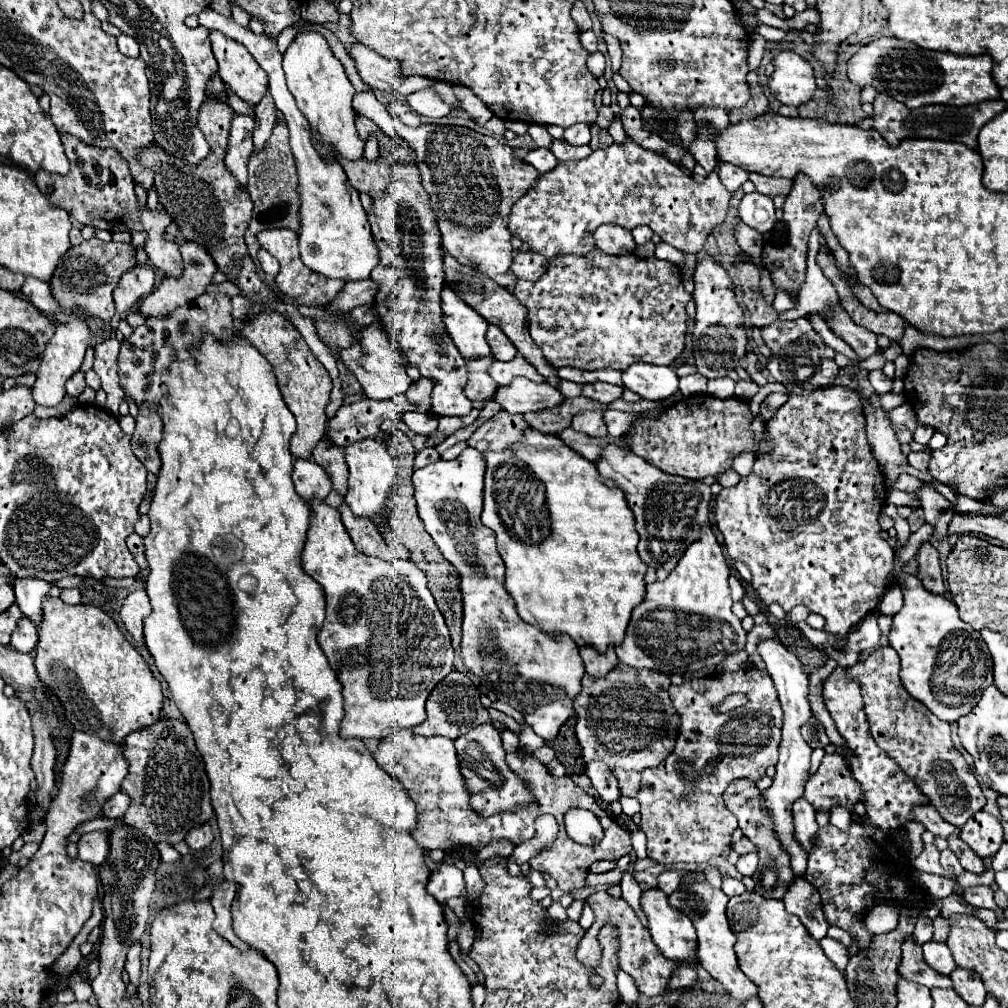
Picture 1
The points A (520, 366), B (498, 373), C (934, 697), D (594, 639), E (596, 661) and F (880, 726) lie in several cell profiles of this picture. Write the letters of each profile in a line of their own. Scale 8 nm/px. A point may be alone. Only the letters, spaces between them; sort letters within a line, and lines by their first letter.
A B
C
D
E
F

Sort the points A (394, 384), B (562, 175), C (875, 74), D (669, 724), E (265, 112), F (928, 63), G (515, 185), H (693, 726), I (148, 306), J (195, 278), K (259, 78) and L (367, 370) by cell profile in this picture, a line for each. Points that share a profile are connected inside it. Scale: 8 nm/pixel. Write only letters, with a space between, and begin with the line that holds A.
A L
B
C F
D
E
G
H
I J
K

